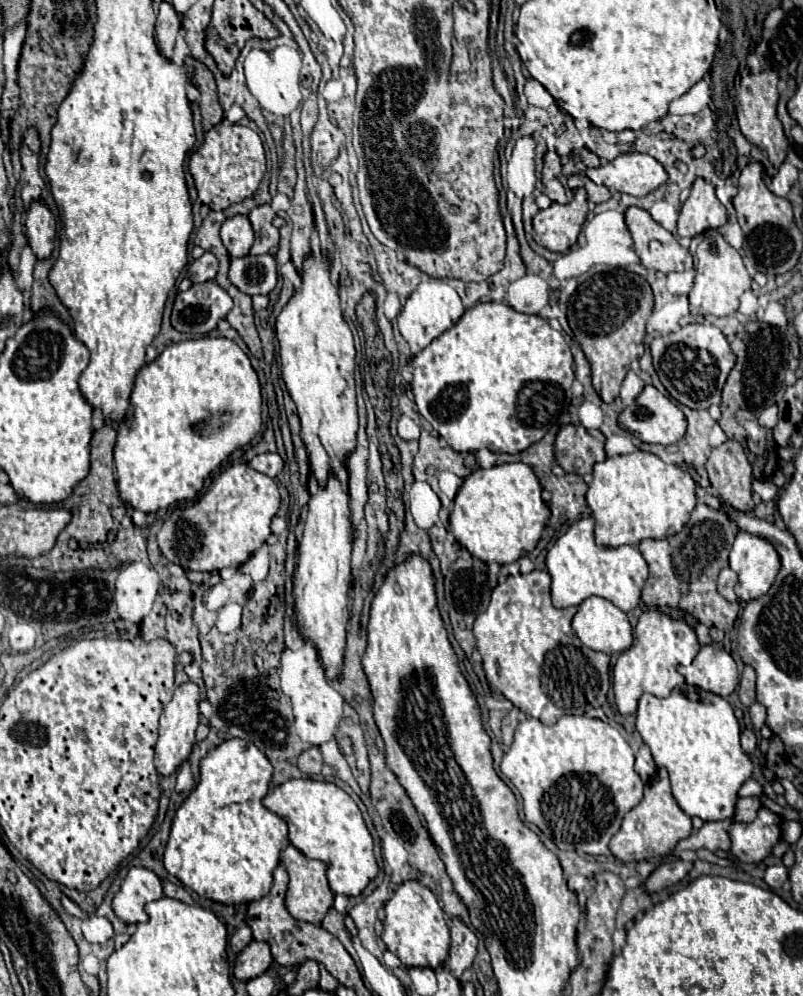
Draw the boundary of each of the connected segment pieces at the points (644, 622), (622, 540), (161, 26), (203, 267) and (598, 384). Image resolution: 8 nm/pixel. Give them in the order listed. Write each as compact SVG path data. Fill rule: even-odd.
M659 611L643 613L635 633L633 645L619 655L613 667L613 691L615 707L621 715L633 715L637 711L637 701L643 693L653 693L655 697L667 697L671 689L683 685L683 675L677 673L679 665L687 665L699 651L699 643L693 627L685 621L671 619Z
M635 451L607 457L593 467L587 503L595 519L595 543L605 547L637 545L643 539L667 539L683 529L697 505L695 481L675 465L663 463L657 455Z
M161 1L157 23L155 23L155 41L161 55L167 59L173 57L173 47L179 29L181 29L181 17L175 13L175 9L169 3Z
M205 253L203 257L195 259L195 261L189 265L187 277L189 277L193 283L205 283L205 281L215 279L217 267L219 267L217 257L215 257L213 253Z
M611 269L589 277L577 287L569 301L567 321L575 339L581 343L593 369L593 387L603 403L611 403L619 395L619 387L635 359L645 351L645 323L653 311L653 291L645 277L625 269Z

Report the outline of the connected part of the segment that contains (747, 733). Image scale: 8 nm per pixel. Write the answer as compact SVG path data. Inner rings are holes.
M745 729L741 733L741 747L747 755L753 755L755 747L757 747L757 737L755 737L755 731L753 729Z

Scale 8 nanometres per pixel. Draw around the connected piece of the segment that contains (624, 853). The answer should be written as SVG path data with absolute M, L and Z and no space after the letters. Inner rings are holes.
M659 769L655 779L645 785L645 795L643 801L633 807L619 829L617 835L613 835L609 849L617 861L629 863L629 861L643 861L643 859L653 859L661 855L669 855L671 849L691 833L691 817L687 817L677 801L671 795L671 785L669 785L669 775L665 769Z

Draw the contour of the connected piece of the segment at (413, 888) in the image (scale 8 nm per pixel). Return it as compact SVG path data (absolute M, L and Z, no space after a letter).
M403 881L393 897L385 903L385 919L381 939L389 951L393 951L405 967L431 967L437 969L445 963L449 955L449 927L439 907L437 897L431 889L423 887L419 881Z

